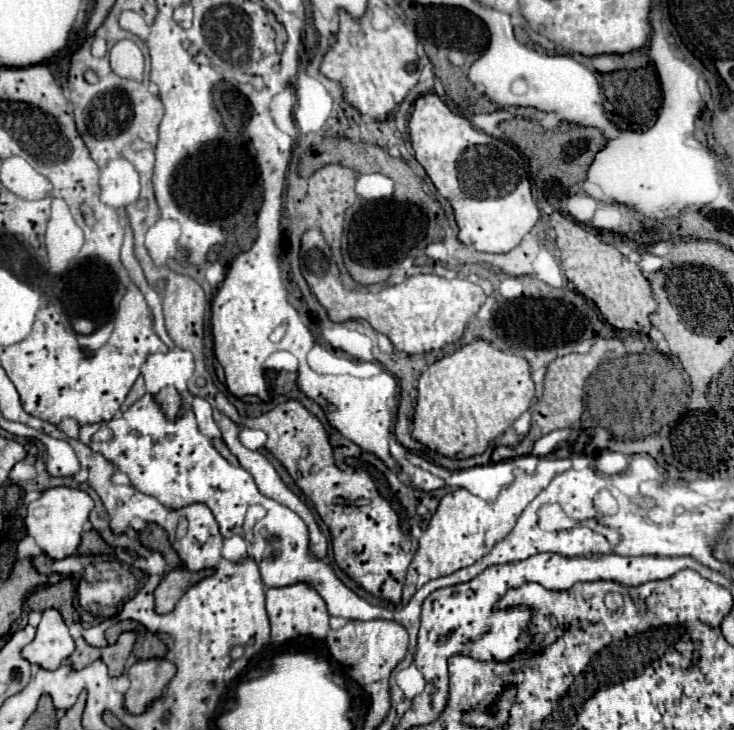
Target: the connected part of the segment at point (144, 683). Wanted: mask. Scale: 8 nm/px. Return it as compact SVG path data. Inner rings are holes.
M166 658L138 660L128 670L130 688L126 692L124 706L132 714L140 714L152 700L162 696L166 684L176 674L176 666Z

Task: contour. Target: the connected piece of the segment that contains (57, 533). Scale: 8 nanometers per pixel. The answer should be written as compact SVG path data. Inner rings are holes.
M68 486L50 488L50 490L42 492L42 496L38 500L28 504L26 530L50 558L54 558L54 560L68 558L68 556L76 554L76 548L80 546L82 528L84 528L92 508L94 508L92 498L88 496L88 492L84 492L80 488L68 488Z

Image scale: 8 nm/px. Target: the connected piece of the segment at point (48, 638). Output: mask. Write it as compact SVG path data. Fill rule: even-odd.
M48 608L42 614L42 622L36 630L36 638L24 646L22 656L30 664L38 664L46 670L56 670L74 652L74 640L58 610Z

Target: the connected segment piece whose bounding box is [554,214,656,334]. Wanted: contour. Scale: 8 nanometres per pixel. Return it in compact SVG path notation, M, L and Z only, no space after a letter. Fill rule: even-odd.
M558 214L554 222L562 268L574 288L586 298L594 300L604 320L608 320L614 328L648 334L650 314L656 310L656 300L652 296L650 282L642 274L638 262L630 262L614 244L602 242L598 236L594 236L590 230L586 230L572 218Z

